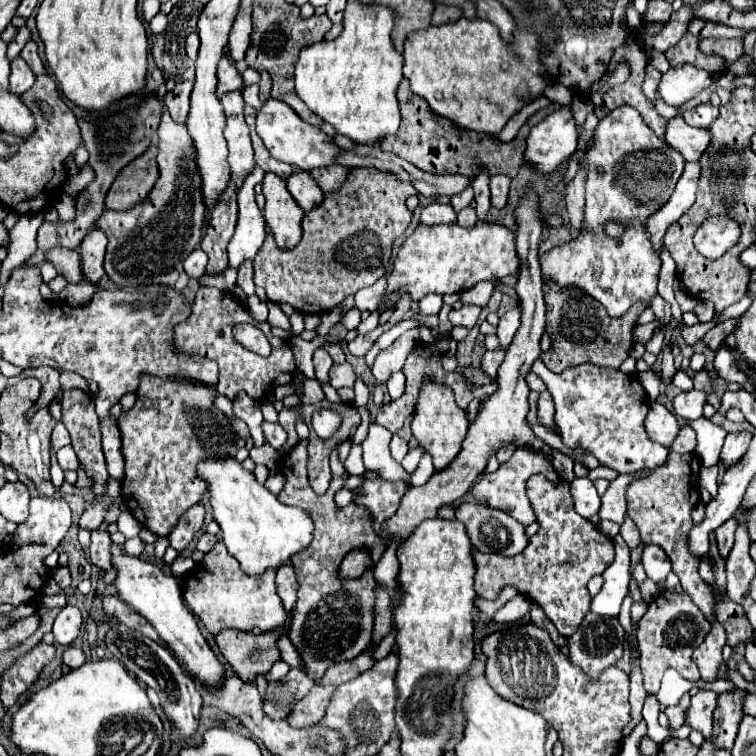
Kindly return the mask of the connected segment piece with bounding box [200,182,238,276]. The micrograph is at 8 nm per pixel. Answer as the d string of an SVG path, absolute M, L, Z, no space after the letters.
M230 182L230 186L226 188L226 192L220 196L216 208L212 210L212 218L210 218L210 226L202 238L200 248L208 254L208 266L206 266L206 274L208 276L216 276L222 274L228 268L228 242L234 234L234 226L236 226L236 216L238 216L238 204L236 204L236 192L234 192L234 184Z

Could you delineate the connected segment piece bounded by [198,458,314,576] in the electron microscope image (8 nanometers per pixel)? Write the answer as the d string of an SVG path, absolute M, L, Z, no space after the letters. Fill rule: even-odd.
M236 458L204 460L198 464L198 476L210 484L212 512L220 524L224 544L248 576L260 576L268 568L278 570L290 564L290 556L298 550L306 550L312 542L314 524L306 510L278 502Z

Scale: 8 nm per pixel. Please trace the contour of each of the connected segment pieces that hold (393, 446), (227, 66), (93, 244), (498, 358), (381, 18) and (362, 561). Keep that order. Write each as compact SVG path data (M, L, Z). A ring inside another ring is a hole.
M394 436L392 442L390 442L390 450L392 450L392 458L394 458L396 462L402 462L402 458L406 456L409 447L400 436Z
M222 58L222 62L218 64L218 96L228 94L230 90L240 90L242 86L244 80L238 74L236 66L228 58Z
M92 226L82 240L82 258L84 258L84 274L90 282L98 282L104 276L104 254L106 254L106 234L98 230L98 226Z
M496 349L492 352L486 352L482 356L482 370L490 376L490 378L496 378L496 370L498 370L500 364L503 362L505 357L505 351Z
M352 2L344 14L344 32L334 42L318 42L300 50L296 62L294 82L296 94L306 102L306 106L332 124L338 134L352 138L360 144L372 144L388 134L394 134L400 126L400 112L396 100L396 88L402 80L402 54L394 50L390 32L394 28L394 10L386 6L368 6L362 2Z
M352 550L344 558L344 562L340 566L340 570L342 570L340 574L342 574L342 578L358 578L358 576L362 576L362 572L368 566L370 566L370 560L368 560L366 550Z

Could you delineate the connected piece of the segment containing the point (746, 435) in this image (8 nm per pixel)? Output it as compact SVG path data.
M734 432L734 434L726 436L724 446L722 446L722 454L720 454L720 460L726 464L726 468L736 464L744 456L744 452L750 444L750 438L752 438L750 432Z

